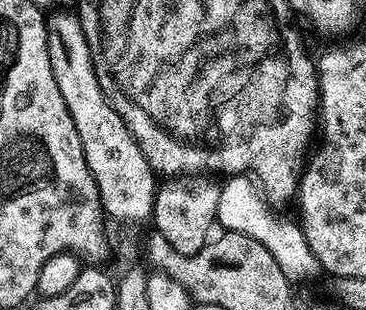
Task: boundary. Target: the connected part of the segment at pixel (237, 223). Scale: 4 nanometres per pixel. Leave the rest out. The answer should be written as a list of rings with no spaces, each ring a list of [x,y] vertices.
[[[233,174],[220,185],[217,222],[220,227],[224,226],[222,228],[224,231],[249,236],[257,240],[257,244],[265,244],[273,260],[281,264],[281,272],[285,272],[285,276],[293,284],[299,283],[298,281],[306,274],[320,273],[321,267],[317,256],[313,256],[298,221],[291,219],[290,222],[289,219],[275,214],[275,210],[276,207],[267,201],[254,177],[247,174]]]

